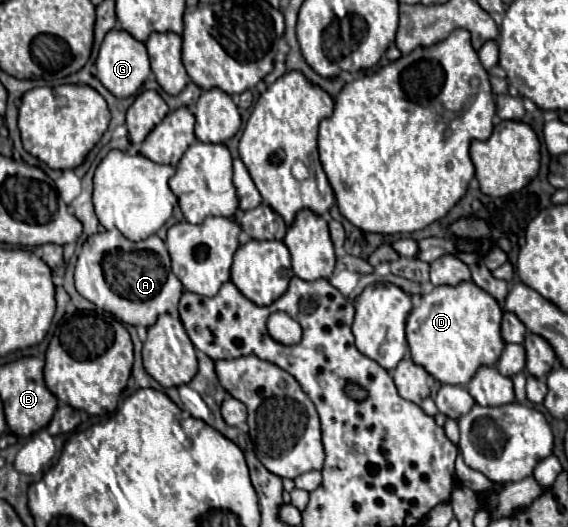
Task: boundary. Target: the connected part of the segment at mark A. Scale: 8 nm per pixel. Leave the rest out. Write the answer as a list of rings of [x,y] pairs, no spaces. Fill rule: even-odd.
[[[102,231],[86,239],[76,261],[74,271],[76,289],[82,297],[114,313],[128,325],[154,325],[160,313],[178,315],[178,303],[182,295],[182,283],[170,269],[170,257],[164,241],[158,235],[150,235],[144,241],[130,241],[120,231]]]

